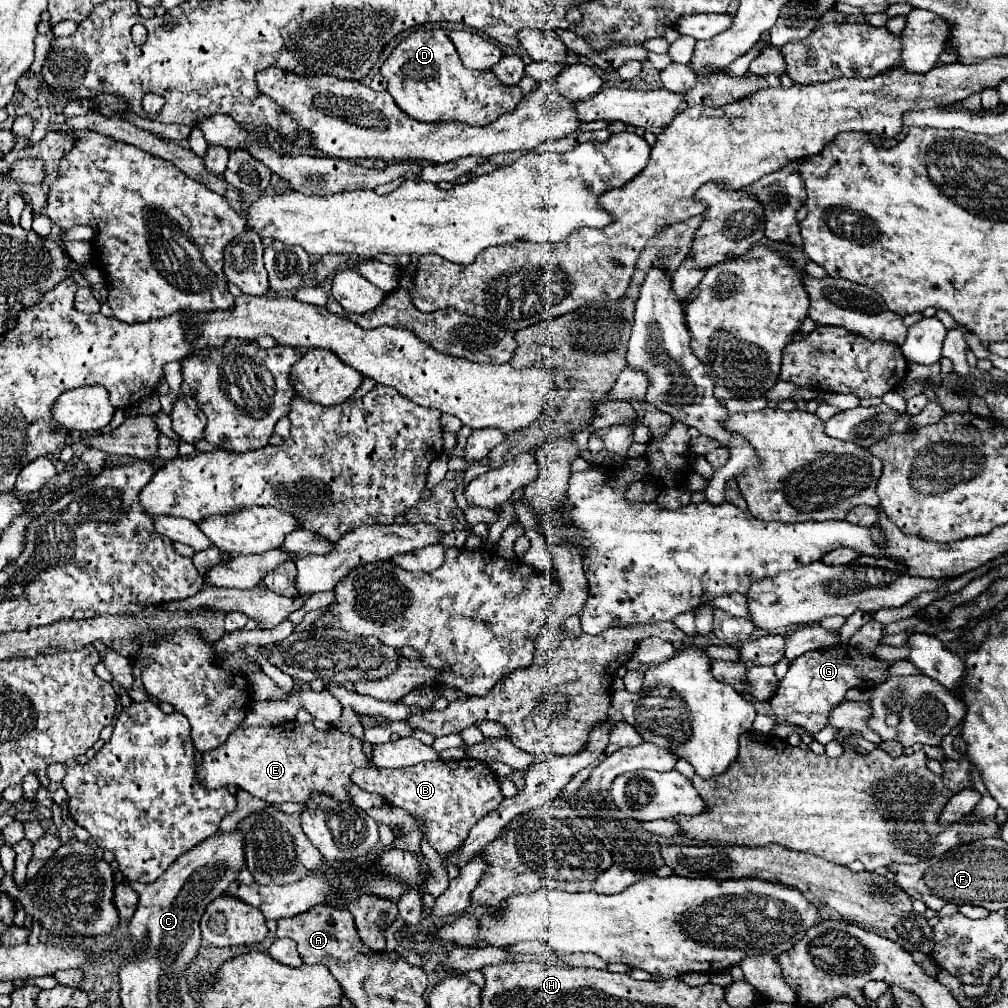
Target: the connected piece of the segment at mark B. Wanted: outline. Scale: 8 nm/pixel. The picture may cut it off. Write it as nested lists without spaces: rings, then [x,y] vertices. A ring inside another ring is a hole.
[[[438,759],[404,769],[366,767],[356,769],[356,773],[352,773],[352,781],[360,789],[382,795],[386,803],[402,807],[414,819],[422,821],[422,829],[428,843],[440,855],[456,853],[464,843],[464,839],[468,837],[470,827],[482,815],[488,815],[502,803],[496,775],[490,771],[486,763],[476,759],[460,759],[460,761]]]

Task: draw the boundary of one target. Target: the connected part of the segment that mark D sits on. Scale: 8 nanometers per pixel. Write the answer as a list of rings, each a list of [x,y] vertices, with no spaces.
[[[420,29],[410,33],[384,61],[380,67],[388,83],[388,93],[396,101],[396,105],[408,113],[408,117],[424,123],[438,123],[438,121],[460,121],[466,125],[488,125],[496,117],[506,111],[512,111],[516,105],[516,93],[508,85],[500,85],[500,79],[492,71],[472,71],[466,69],[456,53],[454,43],[448,39],[444,29]]]

